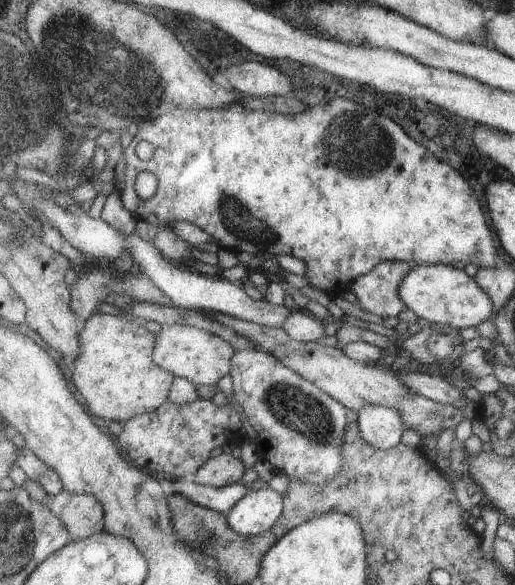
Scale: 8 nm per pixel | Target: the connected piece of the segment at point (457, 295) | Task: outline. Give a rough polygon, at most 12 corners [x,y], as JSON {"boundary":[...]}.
{"boundary":[[450,264],[415,265],[398,294],[430,323],[494,317],[490,294]]}

